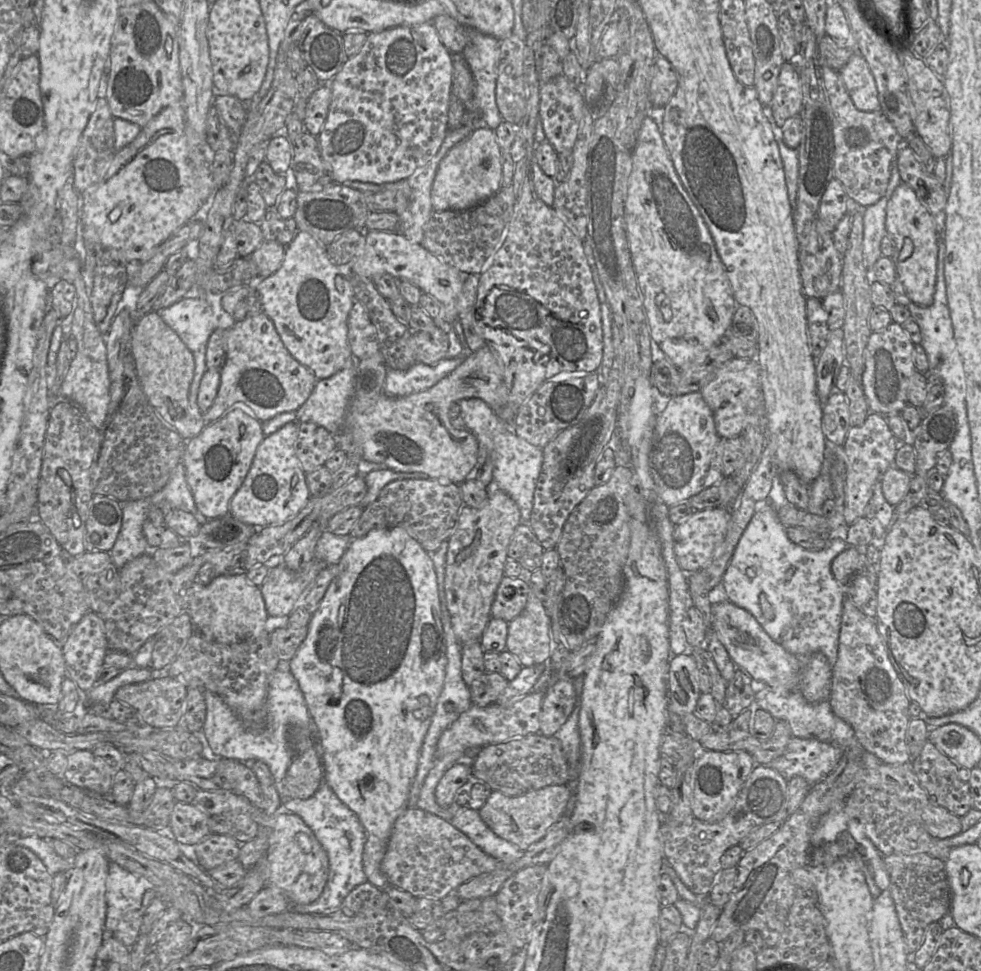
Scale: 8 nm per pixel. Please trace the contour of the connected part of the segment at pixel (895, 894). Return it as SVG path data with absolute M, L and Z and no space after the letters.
M892 854L883 856L883 863L890 880L890 892L893 898L904 941L909 954L914 954L921 946L926 928L938 922L946 914L950 914L951 892L948 884L944 861L929 854Z

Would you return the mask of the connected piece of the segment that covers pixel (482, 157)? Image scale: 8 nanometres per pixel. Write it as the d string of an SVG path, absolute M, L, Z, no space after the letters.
M474 129L464 140L455 144L442 158L431 187L434 211L468 210L486 201L501 188L502 159L494 130Z

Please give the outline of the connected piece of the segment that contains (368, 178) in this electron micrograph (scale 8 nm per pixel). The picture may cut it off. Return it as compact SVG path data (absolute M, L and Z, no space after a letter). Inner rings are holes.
M432 22L397 26L381 32L368 33L360 51L354 56L347 58L340 71L329 83L332 92L331 102L326 120L317 139L321 157L330 168L332 181L335 183L360 181L383 185L406 179L417 168L428 163L439 150L448 131L448 109L451 98L452 76L452 55L441 42Z

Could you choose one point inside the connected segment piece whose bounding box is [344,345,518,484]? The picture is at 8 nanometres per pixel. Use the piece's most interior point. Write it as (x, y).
(414, 433)

